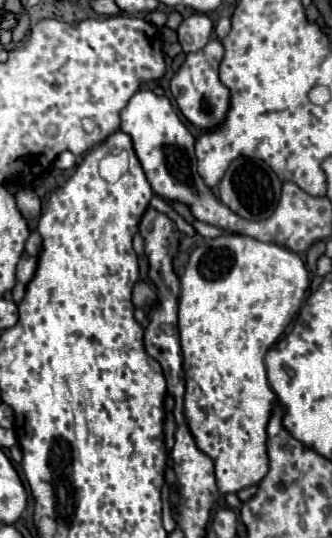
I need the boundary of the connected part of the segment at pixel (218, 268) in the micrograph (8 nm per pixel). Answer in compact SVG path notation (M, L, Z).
M222 235L206 239L204 245L192 251L180 281L178 331L184 353L186 423L194 435L196 447L216 465L218 489L224 495L238 493L244 487L258 485L268 471L266 423L276 397L266 379L264 355L298 313L308 289L308 271L302 259L286 247L264 243L248 235Z

